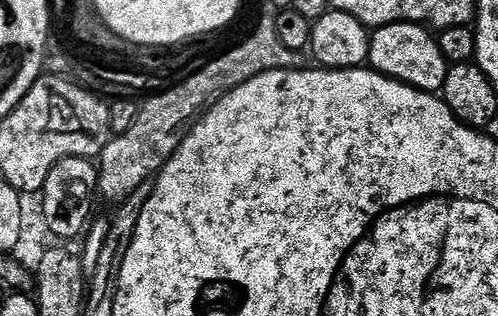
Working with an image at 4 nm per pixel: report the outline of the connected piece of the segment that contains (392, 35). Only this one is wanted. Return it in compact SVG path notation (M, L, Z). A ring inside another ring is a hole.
M418 22L375 27L368 40L368 64L373 71L380 72L392 80L401 80L411 88L434 94L442 87L448 61L440 54L435 37L429 36L422 28L425 27Z

